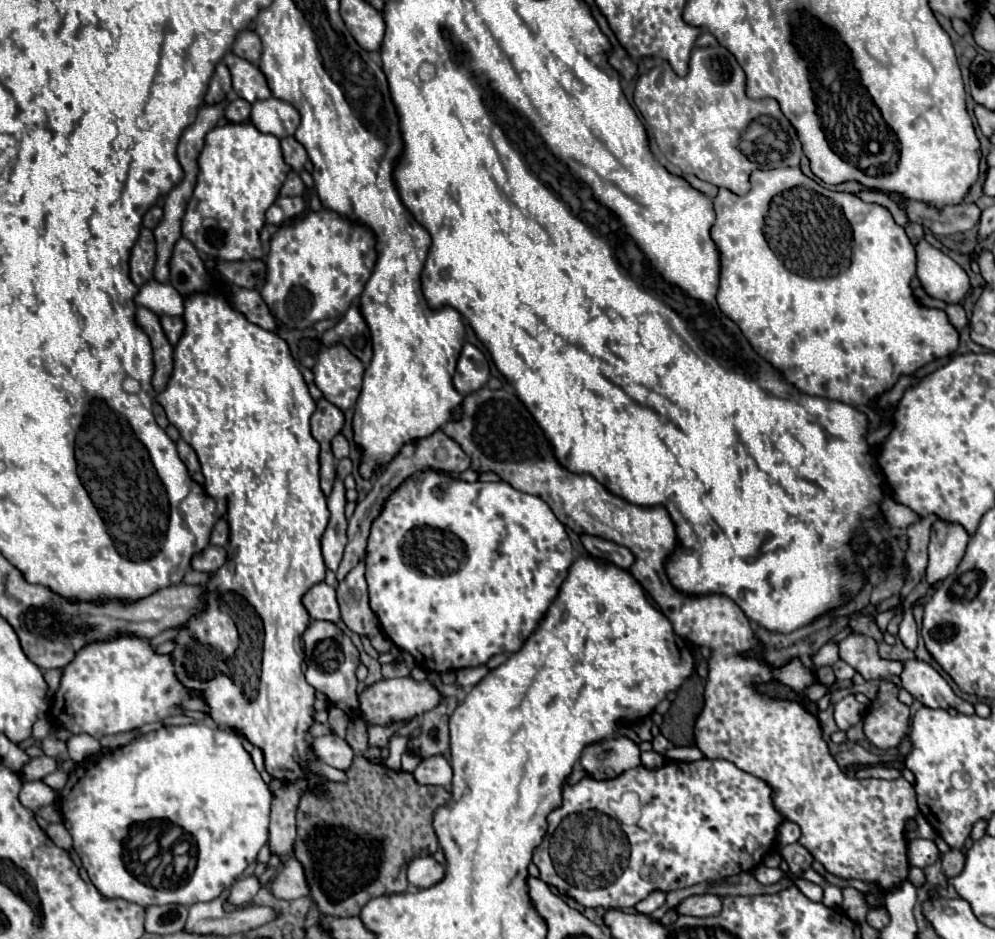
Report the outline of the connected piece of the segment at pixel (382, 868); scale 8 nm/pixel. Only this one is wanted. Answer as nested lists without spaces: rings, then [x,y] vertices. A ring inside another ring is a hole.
[[[360,755],[352,759],[344,783],[334,781],[316,783],[316,787],[312,787],[312,791],[308,791],[300,801],[296,813],[298,837],[294,843],[294,857],[304,867],[310,897],[318,905],[318,911],[322,915],[336,917],[358,915],[364,903],[368,903],[372,897],[406,891],[408,881],[404,869],[410,863],[410,859],[414,859],[418,853],[434,853],[438,849],[438,839],[432,829],[432,813],[448,799],[450,793],[444,787],[418,785],[410,773],[392,771],[382,763],[370,763]],[[356,843],[378,845],[382,853],[380,857],[364,857],[362,847],[354,847]]]

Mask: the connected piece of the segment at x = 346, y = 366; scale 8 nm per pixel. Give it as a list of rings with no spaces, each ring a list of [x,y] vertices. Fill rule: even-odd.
[[[322,347],[314,365],[314,383],[342,411],[356,405],[362,391],[364,365],[346,347]]]

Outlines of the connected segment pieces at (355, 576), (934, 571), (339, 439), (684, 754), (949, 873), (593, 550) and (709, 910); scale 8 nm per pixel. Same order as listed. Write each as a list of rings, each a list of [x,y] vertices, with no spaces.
[[[360,559],[360,563],[346,575],[342,583],[338,583],[336,591],[338,591],[340,615],[348,629],[366,637],[380,633],[380,623],[368,605],[364,559]]]
[[[934,521],[930,529],[930,545],[928,545],[928,569],[926,581],[928,585],[936,585],[940,579],[946,579],[964,557],[966,545],[970,541],[968,531],[958,523]]]
[[[338,433],[338,435],[332,439],[332,453],[334,453],[336,459],[344,459],[344,457],[348,457],[348,453],[350,453],[350,445],[348,445],[348,441],[346,441],[346,437],[344,437],[342,433]]]
[[[670,747],[666,751],[666,757],[672,759],[672,761],[698,761],[698,759],[704,759],[702,751],[698,747]]]
[[[952,849],[948,853],[944,853],[942,857],[942,871],[948,879],[956,877],[960,871],[964,869],[964,853],[958,849]]]
[[[586,533],[580,535],[580,541],[582,541],[584,549],[596,559],[604,559],[622,569],[628,569],[634,563],[634,555],[626,547],[620,547],[612,541],[606,541],[606,539],[600,539],[594,535],[586,535]]]
[[[692,895],[688,899],[684,899],[678,905],[678,911],[682,915],[694,915],[694,917],[712,917],[718,915],[722,907],[722,897],[718,895]]]

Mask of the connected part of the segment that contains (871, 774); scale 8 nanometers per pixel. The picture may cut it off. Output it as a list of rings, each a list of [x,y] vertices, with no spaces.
[[[875,765],[859,769],[856,773],[858,779],[877,778],[892,780],[901,776],[901,772],[892,766]]]

